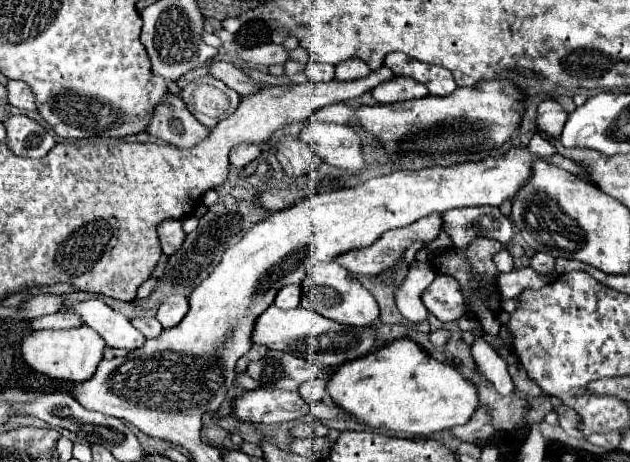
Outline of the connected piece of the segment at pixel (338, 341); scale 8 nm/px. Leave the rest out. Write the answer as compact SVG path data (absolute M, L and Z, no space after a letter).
M270 305L264 313L260 313L260 317L254 323L252 343L266 345L268 349L278 349L278 351L288 351L292 355L300 355L308 361L320 363L322 367L338 367L340 363L366 355L374 347L374 341L376 341L374 335L376 331L372 327L348 327L342 323L334 323L304 307L284 311L284 309Z

